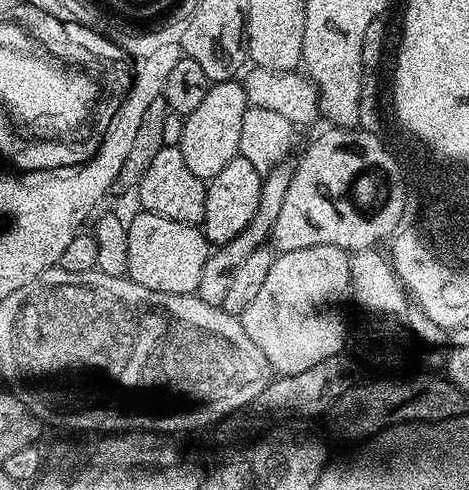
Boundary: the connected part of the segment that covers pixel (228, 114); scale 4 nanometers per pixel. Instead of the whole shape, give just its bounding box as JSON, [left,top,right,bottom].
[178,80,248,180]

